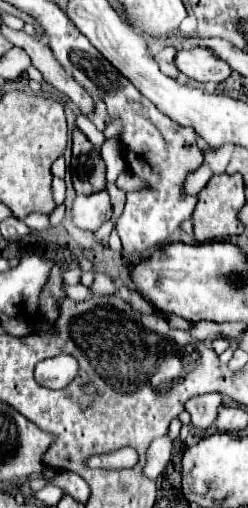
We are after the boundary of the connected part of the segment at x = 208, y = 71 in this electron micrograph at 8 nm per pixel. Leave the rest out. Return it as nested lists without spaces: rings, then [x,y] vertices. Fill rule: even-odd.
[[[198,47],[192,51],[178,51],[176,67],[188,79],[198,83],[222,83],[232,75],[232,67],[206,47]]]

